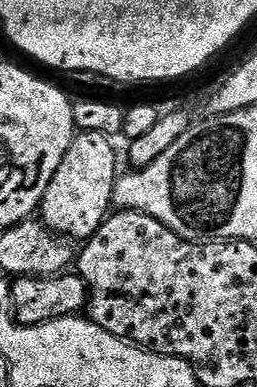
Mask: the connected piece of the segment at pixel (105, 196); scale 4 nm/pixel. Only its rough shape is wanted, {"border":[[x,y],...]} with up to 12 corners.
{"border":[[78,132],[42,199],[51,232],[85,242],[111,215],[115,141]]}

